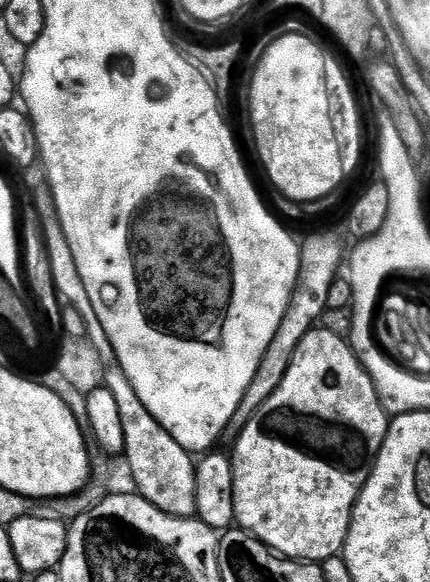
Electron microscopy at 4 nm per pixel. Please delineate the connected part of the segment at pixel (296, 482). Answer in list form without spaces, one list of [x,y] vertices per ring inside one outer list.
[[[323,327],[312,329],[306,335],[306,339],[302,339],[302,343],[298,343],[298,351],[294,351],[290,371],[286,371],[286,379],[282,379],[278,391],[274,391],[274,395],[270,395],[270,399],[266,399],[266,403],[262,403],[262,407],[256,412],[254,419],[250,419],[250,423],[246,423],[246,431],[242,431],[240,438],[231,446],[235,524],[244,532],[257,537],[272,552],[280,554],[281,557],[291,557],[293,561],[323,563],[326,559],[343,554],[352,522],[352,512],[364,489],[364,484],[368,482],[368,476],[376,465],[376,457],[388,434],[389,420],[390,414],[385,411],[384,405],[380,402],[376,382],[372,380],[372,374],[364,362],[356,356],[356,351],[351,344],[345,338],[343,341],[332,329],[323,329]]]

